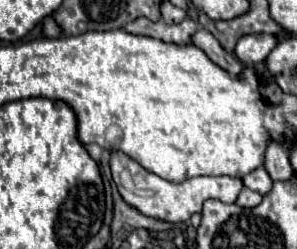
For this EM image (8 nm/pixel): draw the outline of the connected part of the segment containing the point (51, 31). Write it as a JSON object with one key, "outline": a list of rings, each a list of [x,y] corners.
{"outline":[[[44,17],[44,21],[42,21],[42,35],[44,35],[44,37],[50,37],[50,39],[60,37],[60,35],[62,35],[60,25],[58,25],[52,17]]]}

